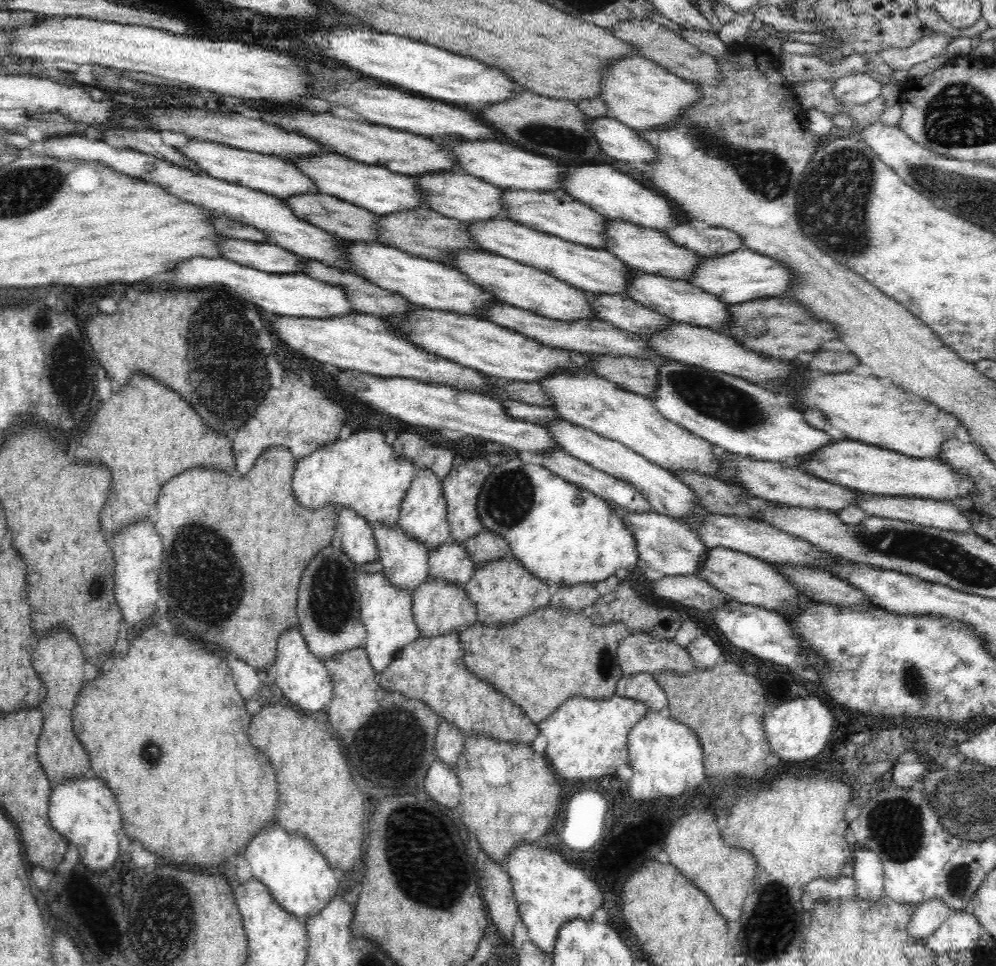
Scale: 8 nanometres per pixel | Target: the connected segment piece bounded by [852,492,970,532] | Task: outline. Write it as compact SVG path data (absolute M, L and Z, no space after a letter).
M858 492L858 502L855 504L861 508L867 517L879 516L885 519L901 520L911 522L920 526L930 526L939 528L940 530L954 530L958 532L970 531L970 521L964 514L947 501L932 500L931 498L909 498L908 496L888 496L888 495L872 495L864 492Z

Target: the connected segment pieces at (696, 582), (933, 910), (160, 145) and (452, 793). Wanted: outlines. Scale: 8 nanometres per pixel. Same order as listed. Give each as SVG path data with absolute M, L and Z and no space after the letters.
M672 574L652 580L650 591L657 598L679 602L684 606L698 606L698 610L712 610L728 600L708 581L696 574Z
M938 900L920 903L914 907L912 918L908 922L908 935L926 944L927 938L945 921L950 912L946 904Z
M106 128L100 130L100 132L103 135L102 141L114 148L137 150L161 158L166 162L171 162L176 166L187 168L192 172L201 173L200 167L196 163L193 165L188 163L188 159L182 157L182 153L176 147L164 144L158 131L144 128Z
M435 759L426 774L426 782L422 792L436 804L446 806L446 809L456 810L459 805L461 788L457 777L456 768L449 767L440 759Z

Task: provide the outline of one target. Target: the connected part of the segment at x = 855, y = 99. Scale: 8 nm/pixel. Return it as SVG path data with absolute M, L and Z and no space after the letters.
M866 73L848 74L835 79L832 95L847 111L852 105L863 105L879 96L882 84Z

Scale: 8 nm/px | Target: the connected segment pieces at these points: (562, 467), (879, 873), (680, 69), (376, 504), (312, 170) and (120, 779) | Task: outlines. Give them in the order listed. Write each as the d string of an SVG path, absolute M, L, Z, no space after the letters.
M558 447L548 450L546 454L542 454L541 457L544 468L550 469L556 476L562 477L564 481L576 485L578 488L584 489L600 497L602 500L607 501L607 504L613 510L619 510L620 508L621 510L629 510L629 512L646 512L646 510L651 510L649 502L635 487L597 470L597 468L574 458Z
M853 831L846 832L845 840L851 850L854 864L853 877L858 883L857 897L868 902L877 903L886 897L884 889L884 871L880 858L855 842Z
M624 20L616 23L609 31L623 40L624 43L634 45L634 48L638 49L638 54L656 61L672 74L687 81L712 86L712 84L719 84L722 79L722 73L719 71L719 65L716 64L715 57L698 50L698 48L684 41L674 31L666 29L662 25L650 23L648 20Z
M358 432L348 440L333 441L296 463L292 495L304 508L321 509L325 505L347 506L359 513L368 525L382 522L396 526L401 504L418 470L412 461L398 457L380 432Z
M318 152L312 156L284 156L280 158L295 165L308 179L314 181L318 193L335 196L348 201L358 208L365 208L368 212L379 215L398 214L399 211L410 211L412 208L423 206L422 193L412 177L401 175L380 165L372 166L344 155L327 152Z
M156 626L142 630L134 642L130 642L130 650L126 660L112 660L112 668L108 674L98 676L96 682L86 684L77 693L73 709L73 731L76 738L88 755L91 768L90 773L96 772L112 792L116 792L116 802L118 803L122 828L124 834L132 840L140 840L142 848L148 852L156 852L164 860L176 862L176 864L192 864L192 868L216 868L222 862L226 862L232 854L238 854L240 848L268 824L268 820L276 822L276 804L278 804L278 794L276 794L276 776L274 770L270 768L270 762L266 756L262 756L256 748L250 746L248 742L248 722L251 720L250 714L244 708L245 700L238 694L232 678L232 670L228 668L226 660L218 658L214 652L206 650L194 640L188 640L184 636L174 636L158 630Z

